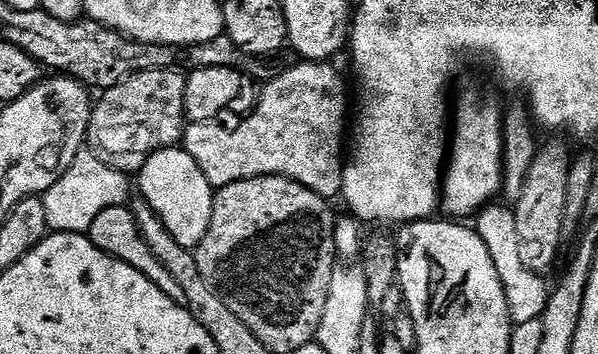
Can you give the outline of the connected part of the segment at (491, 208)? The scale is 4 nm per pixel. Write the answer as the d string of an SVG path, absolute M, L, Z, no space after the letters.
M492 203L479 210L477 220L479 222L473 225L479 238L485 243L485 247L489 247L489 255L493 255L493 265L497 267L497 275L501 275L501 283L505 287L507 302L509 303L509 311L511 320L515 325L521 323L529 323L529 319L540 319L546 310L547 300L549 296L549 286L543 282L544 278L540 274L534 273L525 263L525 259L521 257L521 239L517 235L517 219L515 218L514 208L507 209L500 203Z

